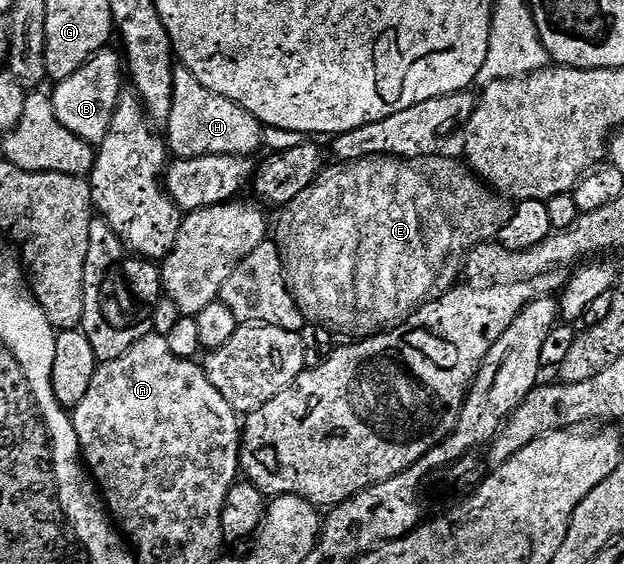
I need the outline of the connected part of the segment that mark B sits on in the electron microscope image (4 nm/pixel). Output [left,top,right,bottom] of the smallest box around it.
[50,48,120,144]

